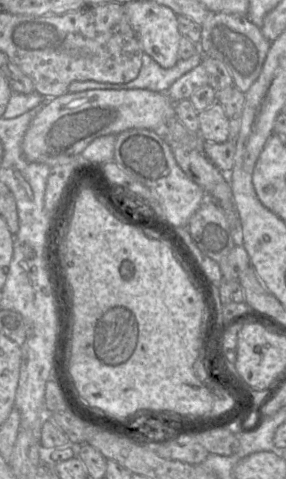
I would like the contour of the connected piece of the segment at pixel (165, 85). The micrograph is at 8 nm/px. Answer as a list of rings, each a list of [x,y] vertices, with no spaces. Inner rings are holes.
[[[198,51],[194,56],[179,60],[171,68],[161,67],[155,60],[144,53],[138,76],[127,83],[104,83],[92,80],[75,81],[68,87],[68,92],[81,92],[91,89],[147,89],[155,92],[167,92],[169,87],[185,73],[202,63],[204,55]]]

